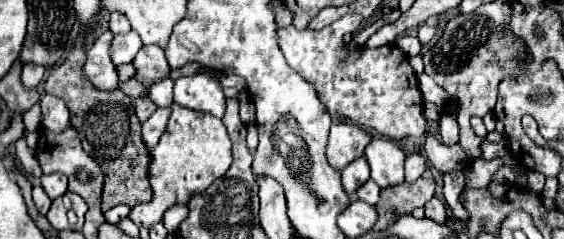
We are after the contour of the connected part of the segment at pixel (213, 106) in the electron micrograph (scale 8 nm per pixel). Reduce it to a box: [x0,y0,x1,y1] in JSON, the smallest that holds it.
[174,73,226,117]

